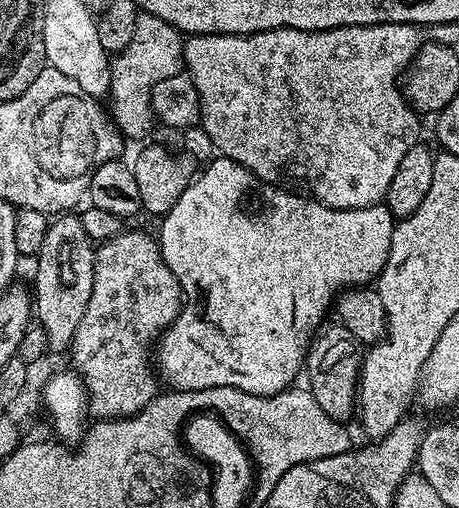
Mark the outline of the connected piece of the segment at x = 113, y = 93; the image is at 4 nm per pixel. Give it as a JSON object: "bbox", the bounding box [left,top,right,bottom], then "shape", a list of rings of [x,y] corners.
{"bbox":[109,20,184,141],"shape":[[[164,20],[159,24],[159,29],[161,29],[161,38],[159,40],[133,40],[129,38],[127,45],[110,61],[111,87],[109,99],[111,98],[111,112],[109,108],[109,116],[115,127],[119,129],[120,133],[128,141],[143,140],[150,134],[151,120],[153,124],[153,113],[150,102],[151,91],[157,82],[176,75],[181,68],[184,37],[173,26],[169,26],[169,22],[165,22]]]}

